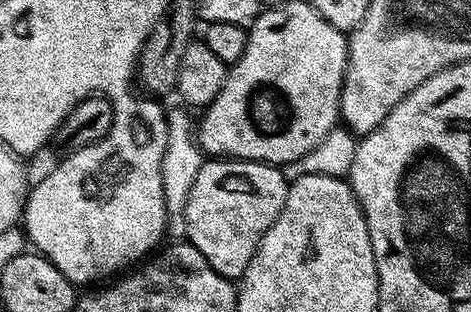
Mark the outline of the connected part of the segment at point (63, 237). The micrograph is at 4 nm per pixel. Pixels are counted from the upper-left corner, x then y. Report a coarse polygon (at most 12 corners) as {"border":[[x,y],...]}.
{"border":[[164,108],[63,155],[25,237],[76,286],[167,235]]}

